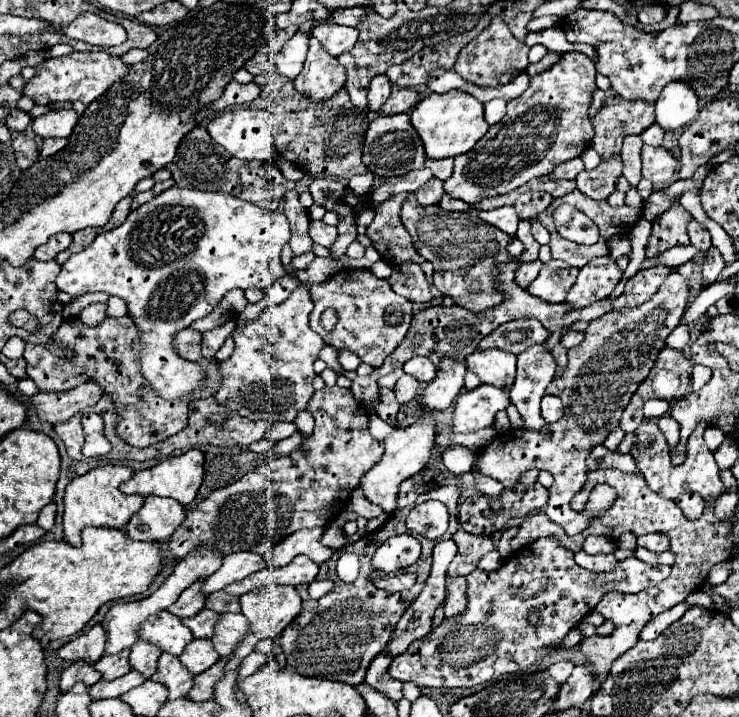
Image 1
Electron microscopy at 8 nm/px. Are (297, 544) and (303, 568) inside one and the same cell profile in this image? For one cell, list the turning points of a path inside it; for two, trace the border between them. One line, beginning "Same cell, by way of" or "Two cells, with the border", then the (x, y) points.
Two cells, with the border (268, 567), (270, 569), (281, 568), (281, 566), (286, 566), (291, 560), (300, 555), (308, 556), (319, 565)

